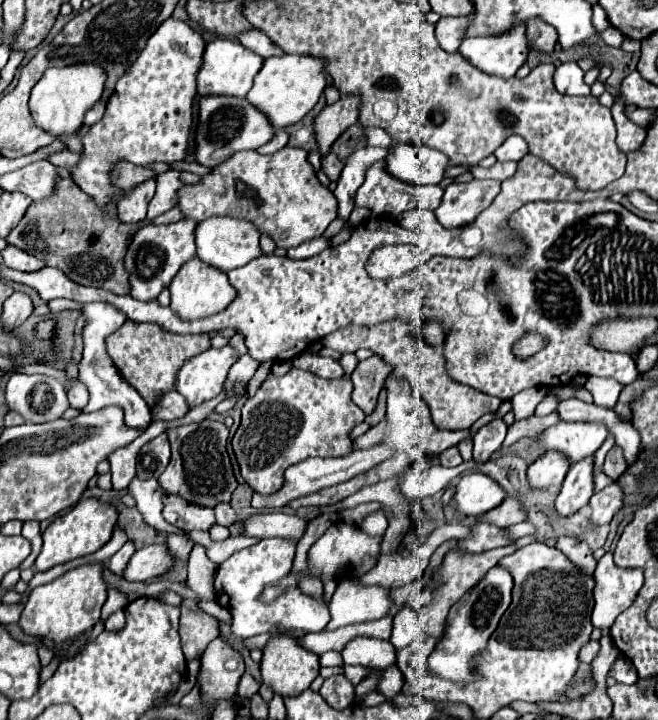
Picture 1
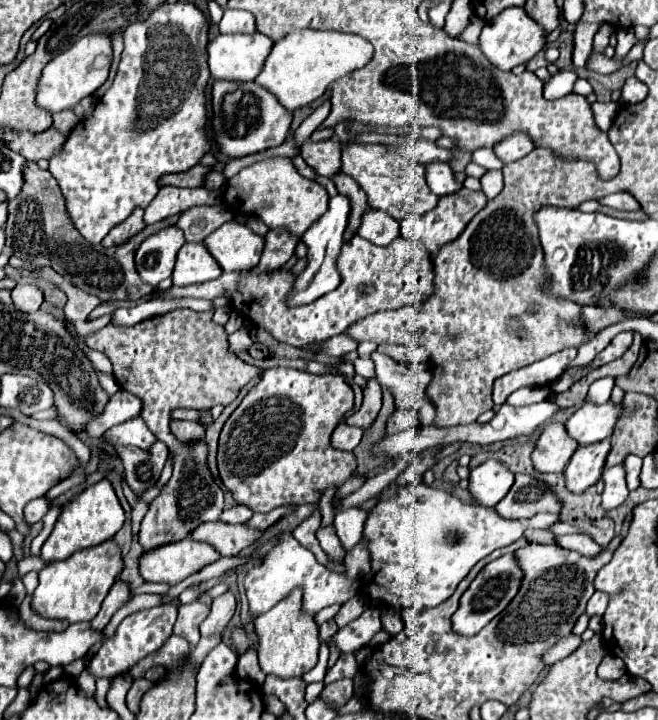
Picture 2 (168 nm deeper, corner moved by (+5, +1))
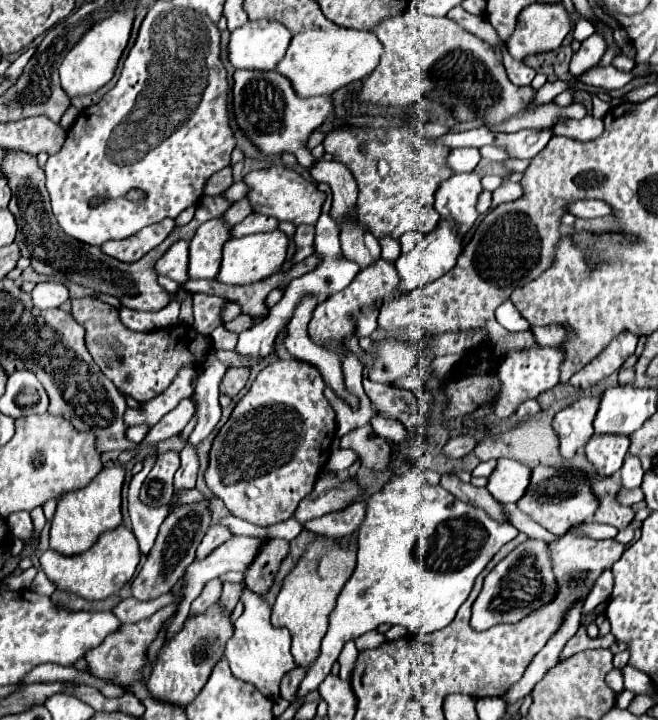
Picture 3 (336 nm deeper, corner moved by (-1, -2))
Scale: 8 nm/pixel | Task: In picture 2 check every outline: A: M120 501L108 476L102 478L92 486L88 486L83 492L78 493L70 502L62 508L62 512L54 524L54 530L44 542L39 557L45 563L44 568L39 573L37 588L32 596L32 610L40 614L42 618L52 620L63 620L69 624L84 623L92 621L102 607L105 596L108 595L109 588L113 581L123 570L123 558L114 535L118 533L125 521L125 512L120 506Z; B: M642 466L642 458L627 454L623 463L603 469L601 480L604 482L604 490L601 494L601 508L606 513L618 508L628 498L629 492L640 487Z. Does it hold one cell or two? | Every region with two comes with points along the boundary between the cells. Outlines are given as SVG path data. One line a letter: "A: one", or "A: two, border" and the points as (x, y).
A: two, border (112, 539), (106, 539), (96, 545), (79, 549), (63, 559), (50, 561), (45, 564)
B: two, border (623, 463), (624, 478), (630, 491)

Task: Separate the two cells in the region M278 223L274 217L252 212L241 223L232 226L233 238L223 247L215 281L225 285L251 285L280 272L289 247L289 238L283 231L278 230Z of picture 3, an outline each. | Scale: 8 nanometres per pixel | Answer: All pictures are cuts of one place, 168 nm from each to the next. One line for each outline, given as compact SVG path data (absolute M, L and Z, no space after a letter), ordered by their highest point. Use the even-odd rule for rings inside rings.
M252 212L241 223L232 226L233 238L251 235L253 233L270 232L278 228L278 220L274 217Z
M278 228L270 232L253 233L230 239L223 247L223 256L215 281L225 285L241 286L268 279L282 270L282 263L285 261L289 247L288 239L287 235Z

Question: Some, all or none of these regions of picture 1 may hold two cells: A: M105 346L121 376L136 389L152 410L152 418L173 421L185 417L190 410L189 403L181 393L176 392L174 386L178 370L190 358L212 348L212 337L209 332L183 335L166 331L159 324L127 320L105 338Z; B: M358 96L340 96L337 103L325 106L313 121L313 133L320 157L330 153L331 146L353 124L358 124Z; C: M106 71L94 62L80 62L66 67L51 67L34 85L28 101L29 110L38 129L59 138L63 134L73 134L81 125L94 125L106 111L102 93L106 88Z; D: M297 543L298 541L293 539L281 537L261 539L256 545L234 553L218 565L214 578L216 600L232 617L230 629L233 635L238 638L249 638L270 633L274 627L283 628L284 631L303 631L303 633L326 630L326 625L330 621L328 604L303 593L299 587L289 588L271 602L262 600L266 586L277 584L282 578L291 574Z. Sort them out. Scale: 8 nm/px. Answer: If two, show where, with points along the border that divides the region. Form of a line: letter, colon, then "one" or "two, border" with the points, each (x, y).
A: two, border (175, 392), (166, 391), (158, 399), (157, 405), (151, 409)
B: one
C: two, border (101, 100), (97, 100), (84, 113), (82, 120), (84, 124)
D: one

